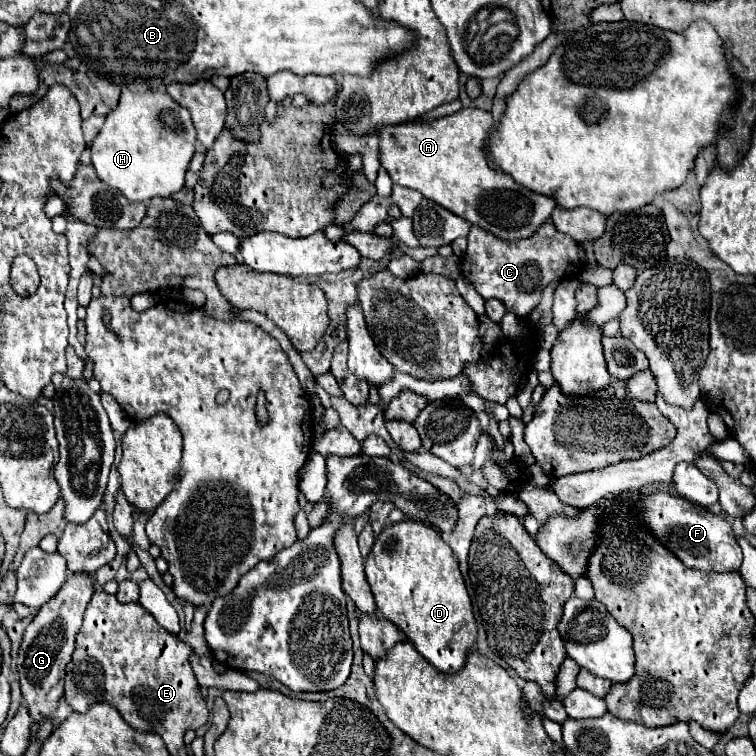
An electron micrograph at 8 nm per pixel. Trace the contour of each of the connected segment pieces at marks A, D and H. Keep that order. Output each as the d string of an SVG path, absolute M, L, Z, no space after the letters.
M462 108L452 116L436 120L408 120L376 128L380 138L380 164L388 170L394 184L418 190L424 198L442 204L470 224L486 228L502 240L528 238L550 218L556 202L550 196L534 194L516 184L506 172L488 166L482 146L492 126L490 112Z
M410 518L390 524L376 536L364 566L378 612L392 620L432 666L440 668L442 672L458 672L466 662L468 650L476 644L476 620L472 614L472 600L458 568L458 560L440 534L432 526Z
M122 88L122 96L116 110L112 110L106 116L104 126L100 128L100 132L90 144L92 164L96 168L98 178L110 184L112 188L120 190L128 200L144 202L154 196L168 198L174 192L182 190L184 186L184 174L194 156L194 142L196 142L196 130L192 126L188 110L176 104L168 94L152 92L152 90L140 94L140 92L130 92L128 88Z

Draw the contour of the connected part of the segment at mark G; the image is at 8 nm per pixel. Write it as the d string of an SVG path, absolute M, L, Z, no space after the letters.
M88 572L70 574L64 588L32 618L24 630L22 644L18 650L18 680L22 688L24 704L30 710L30 716L40 722L50 718L58 708L58 700L64 694L64 670L74 652L74 640L82 624L82 614L88 606L88 600L94 594L94 586Z

